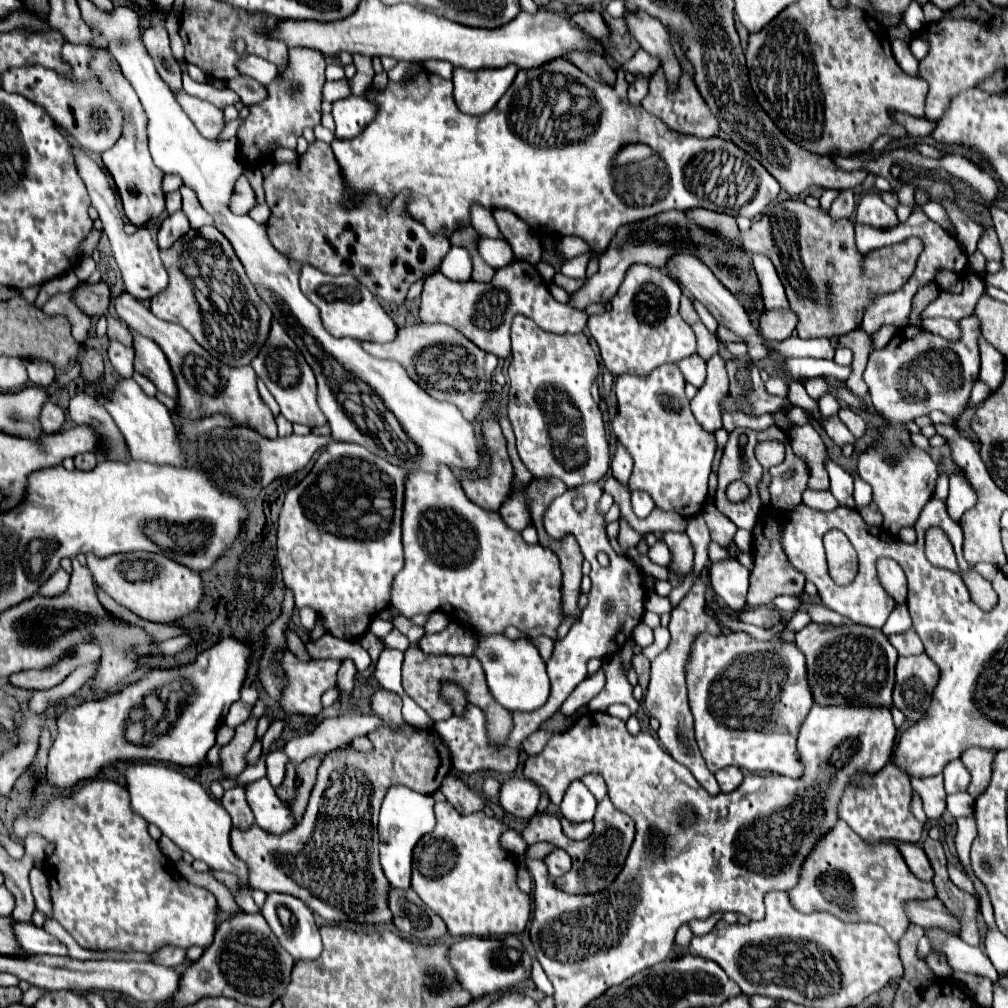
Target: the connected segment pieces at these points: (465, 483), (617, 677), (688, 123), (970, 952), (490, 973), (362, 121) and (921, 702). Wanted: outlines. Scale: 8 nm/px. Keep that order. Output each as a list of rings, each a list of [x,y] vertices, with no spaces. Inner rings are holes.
[[[483,422],[485,448],[491,458],[487,474],[483,478],[461,480],[463,492],[487,510],[497,510],[511,496],[513,490],[513,464],[507,454],[505,438],[497,422]]]
[[[619,654],[607,658],[607,660],[603,662],[603,670],[605,670],[605,674],[607,674],[607,684],[605,684],[605,688],[587,704],[589,710],[593,710],[593,712],[605,712],[607,706],[611,706],[611,704],[615,704],[615,702],[629,702],[631,713],[635,715],[639,710],[639,702],[633,700],[633,696],[631,696],[633,688],[629,686],[627,676],[621,672]]]
[[[659,68],[651,78],[649,78],[649,94],[643,98],[641,106],[657,116],[665,126],[681,132],[681,134],[693,134],[693,136],[699,136],[699,138],[709,138],[709,136],[717,136],[719,134],[719,126],[717,126],[717,118],[709,112],[709,108],[705,106],[699,90],[695,88],[695,82],[693,78],[689,78],[685,72],[679,80],[679,86],[677,90],[669,92],[667,90],[667,84],[665,84],[665,76],[663,76],[663,70]]]
[[[927,930],[925,934],[933,942],[933,950],[943,952],[949,960],[949,966],[955,972],[975,974],[975,976],[981,976],[981,978],[989,978],[993,982],[999,978],[997,970],[993,968],[991,960],[981,952],[981,948],[969,946],[959,936],[951,936],[951,934],[945,934],[941,930]],[[933,932],[937,932],[935,942],[933,942]]]
[[[517,936],[505,938],[461,938],[459,942],[451,944],[447,952],[447,960],[455,970],[459,984],[477,1000],[489,994],[497,994],[501,988],[509,988],[519,984],[531,972],[531,958],[525,952],[521,940]]]
[[[349,96],[333,102],[333,118],[335,118],[335,136],[337,138],[355,138],[373,118],[377,108],[365,100],[363,96]]]
[[[899,656],[897,660],[897,680],[893,690],[893,704],[899,708],[907,720],[917,722],[931,702],[931,692],[937,686],[939,668],[927,656]]]

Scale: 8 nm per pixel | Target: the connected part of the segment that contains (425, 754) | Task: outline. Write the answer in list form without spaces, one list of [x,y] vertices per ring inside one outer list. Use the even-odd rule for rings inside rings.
[[[385,724],[369,732],[369,740],[375,746],[373,752],[359,752],[345,748],[329,752],[323,758],[317,782],[309,796],[305,816],[291,832],[275,836],[259,826],[251,826],[249,830],[239,830],[239,828],[231,830],[231,848],[241,860],[247,862],[251,888],[297,896],[327,922],[359,922],[359,924],[393,922],[393,912],[389,912],[389,900],[387,900],[391,884],[381,870],[379,852],[377,852],[377,814],[381,800],[387,788],[393,784],[403,784],[421,794],[437,792],[443,776],[447,774],[447,770],[443,770],[441,766],[451,766],[451,758],[445,744],[433,730],[417,730],[405,726],[401,732],[395,732],[389,728],[389,724]],[[333,772],[335,772],[335,802],[333,796],[327,794],[327,790],[333,784],[331,782]]]

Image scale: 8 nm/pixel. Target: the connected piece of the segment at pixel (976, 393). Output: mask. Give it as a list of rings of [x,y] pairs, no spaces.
[[[977,382],[972,389],[966,408],[977,408],[987,398],[987,388],[983,386],[983,382]]]

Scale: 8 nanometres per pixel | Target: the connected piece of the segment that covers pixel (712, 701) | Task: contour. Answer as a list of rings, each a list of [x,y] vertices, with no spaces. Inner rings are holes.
[[[701,632],[701,636],[693,640],[685,674],[689,705],[695,718],[695,739],[711,772],[725,766],[737,766],[751,772],[769,770],[785,776],[801,776],[803,766],[797,760],[795,740],[803,718],[813,706],[813,696],[805,678],[805,656],[795,648],[795,644],[783,644],[777,640],[759,642],[745,632],[721,636]]]

